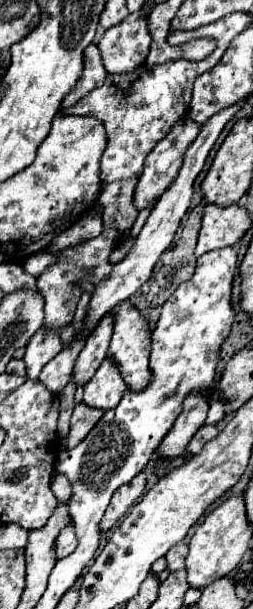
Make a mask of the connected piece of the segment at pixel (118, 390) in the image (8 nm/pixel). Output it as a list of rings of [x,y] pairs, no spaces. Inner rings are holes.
[[[104,359],[94,377],[84,385],[84,403],[108,411],[118,405],[120,397],[126,391],[126,383],[120,377],[120,371],[110,359]]]

